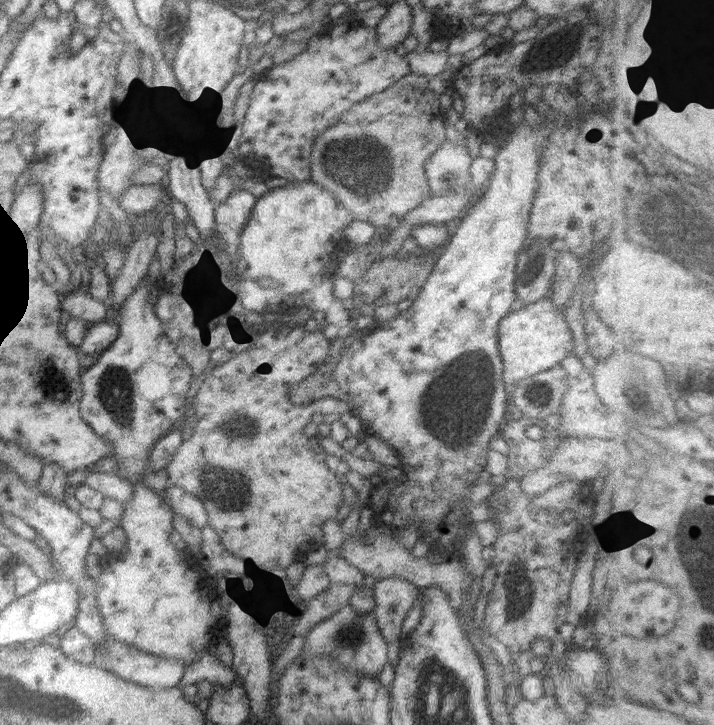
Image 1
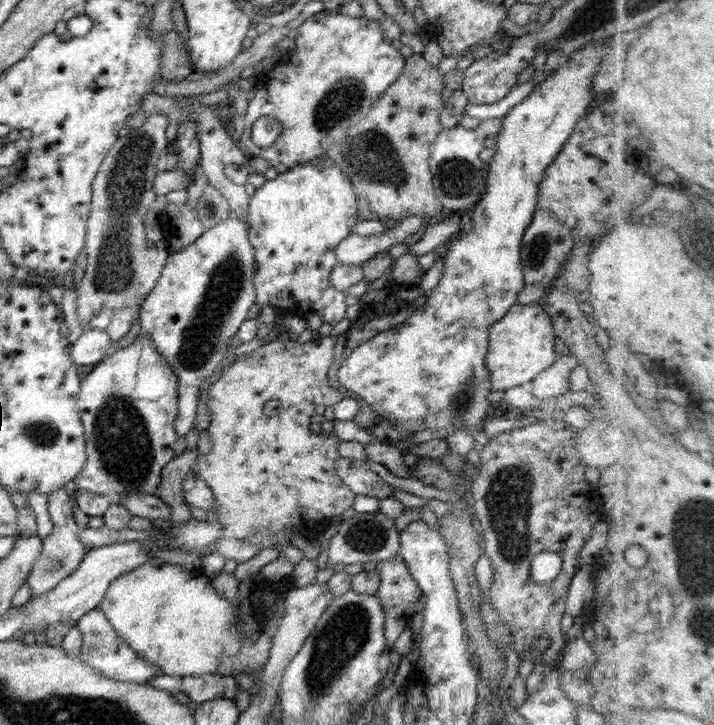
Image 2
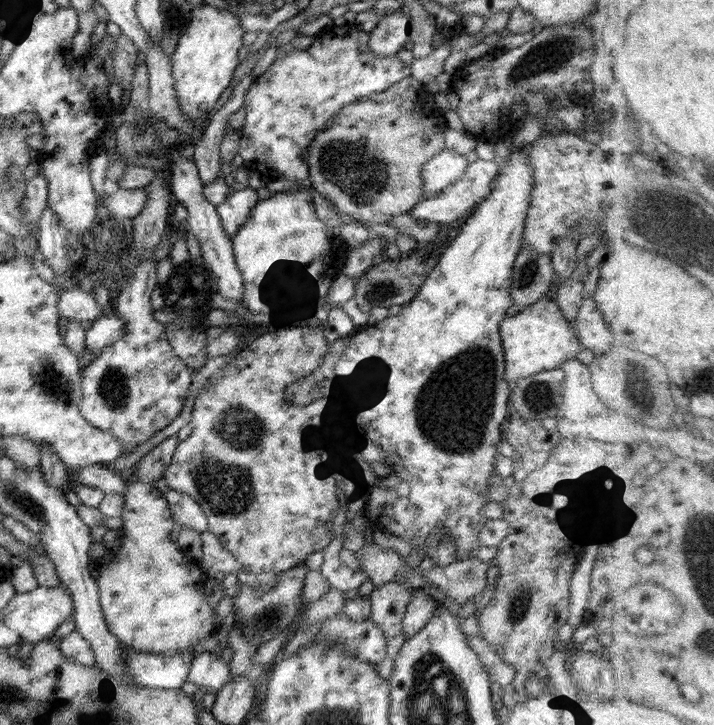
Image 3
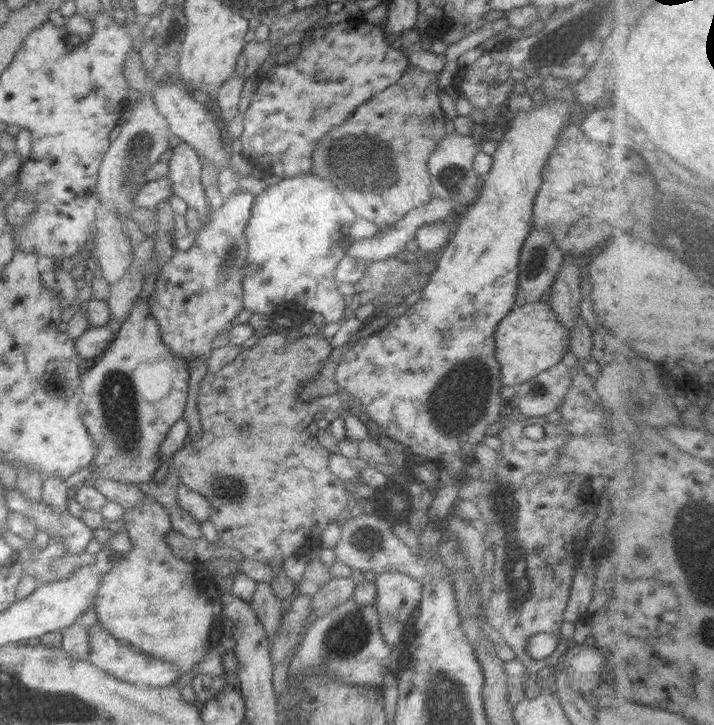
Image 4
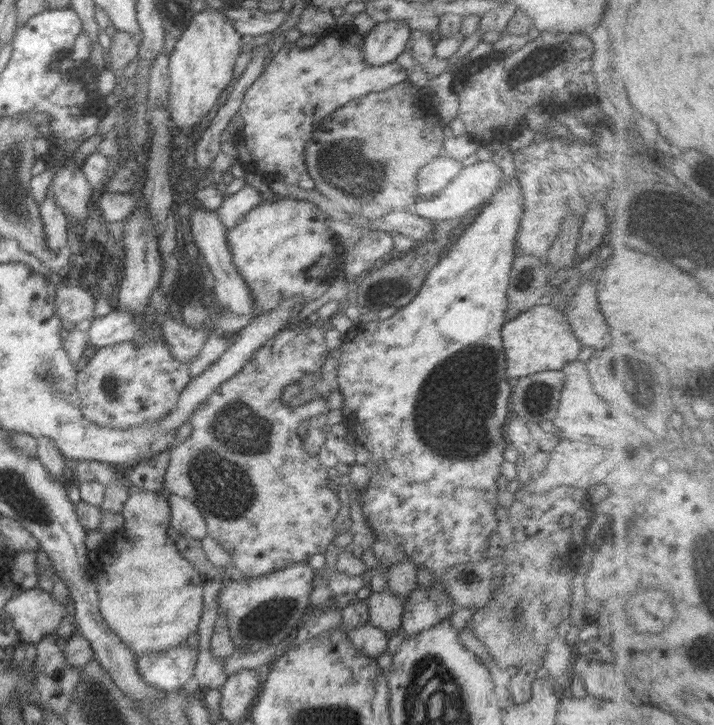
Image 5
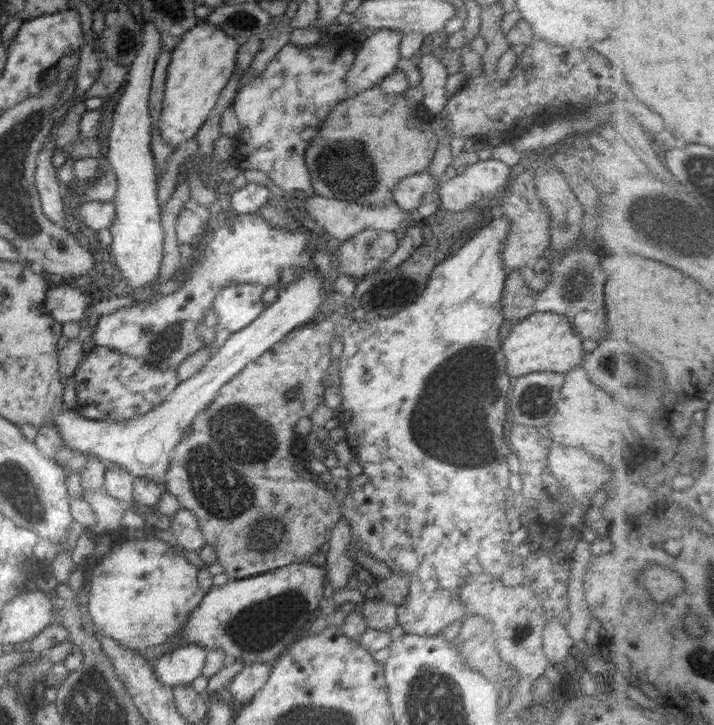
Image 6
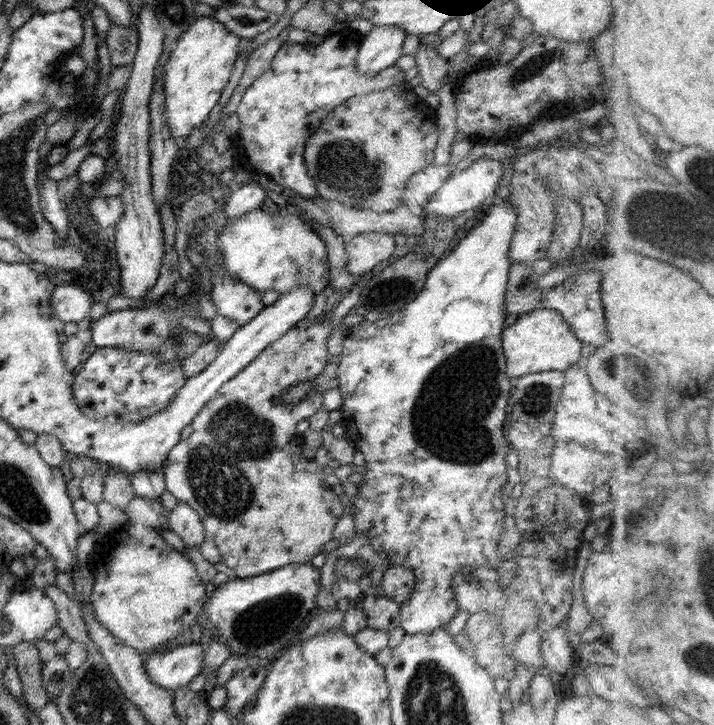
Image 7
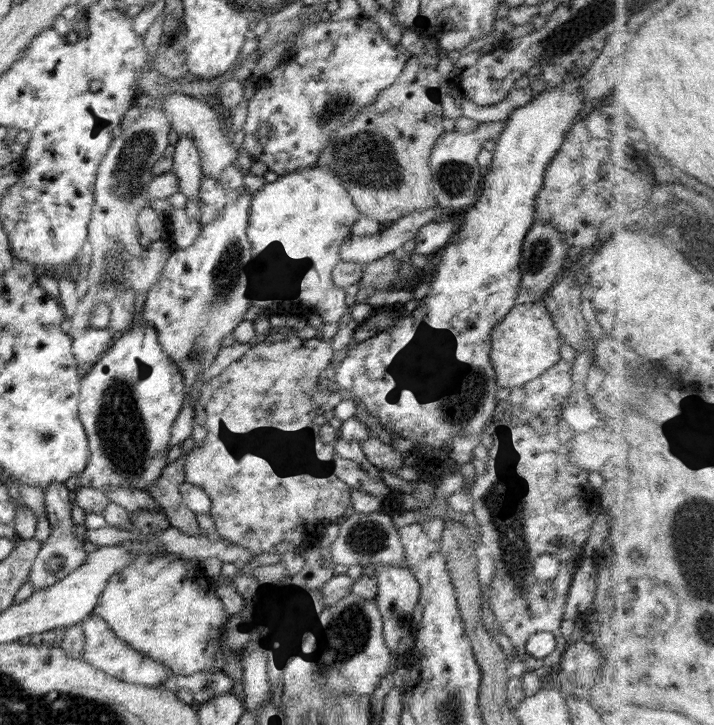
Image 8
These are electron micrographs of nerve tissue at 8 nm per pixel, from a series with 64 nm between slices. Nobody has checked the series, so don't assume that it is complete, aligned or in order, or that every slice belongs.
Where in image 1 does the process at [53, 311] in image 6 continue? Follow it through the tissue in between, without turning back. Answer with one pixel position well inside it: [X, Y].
[82, 307]

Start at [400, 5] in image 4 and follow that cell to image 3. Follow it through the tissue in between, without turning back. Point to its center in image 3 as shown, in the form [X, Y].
[389, 39]

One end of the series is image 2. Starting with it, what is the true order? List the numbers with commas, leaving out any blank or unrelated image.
2, 8, 4, 1, 3, 5, 7, 6

